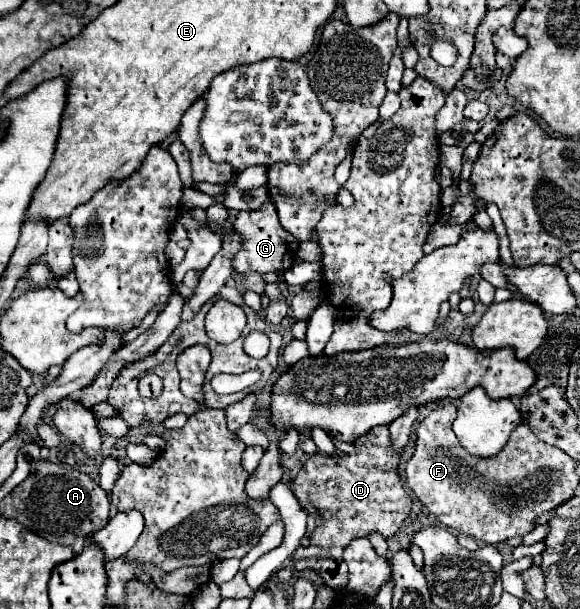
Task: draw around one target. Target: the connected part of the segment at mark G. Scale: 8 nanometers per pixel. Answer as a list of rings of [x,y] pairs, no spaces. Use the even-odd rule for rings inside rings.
[[[270,199],[256,211],[240,211],[238,217],[234,219],[234,225],[236,225],[236,231],[242,235],[242,247],[232,261],[236,271],[256,271],[256,273],[264,275],[270,271],[280,273],[280,271],[286,271],[292,267],[298,243],[280,225],[278,215],[276,215],[276,207]]]

